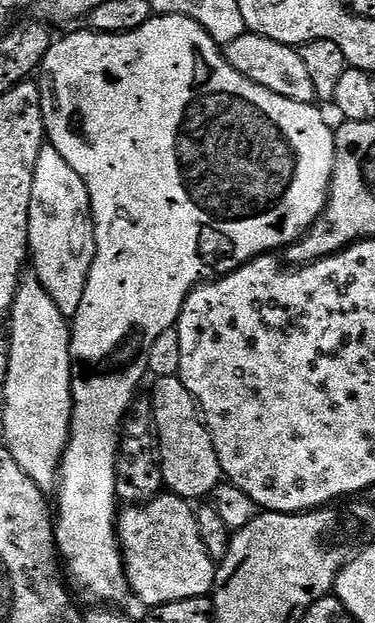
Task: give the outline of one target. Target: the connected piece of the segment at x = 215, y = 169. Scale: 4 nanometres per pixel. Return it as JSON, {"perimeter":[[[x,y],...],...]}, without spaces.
{"perimeter":[[[151,16],[140,30],[124,34],[100,34],[89,30],[74,32],[66,36],[62,44],[55,43],[52,51],[44,61],[46,80],[54,84],[54,102],[47,101],[46,139],[49,147],[60,150],[64,162],[80,174],[84,186],[90,195],[90,213],[94,215],[94,237],[96,238],[96,254],[92,262],[92,270],[88,282],[84,286],[84,299],[80,302],[80,310],[72,317],[72,335],[70,337],[70,389],[74,399],[74,409],[70,419],[70,440],[62,455],[62,467],[58,469],[56,497],[56,527],[54,539],[58,546],[59,557],[64,561],[65,571],[69,579],[74,579],[73,587],[87,592],[92,599],[104,606],[122,606],[131,595],[130,583],[126,577],[126,564],[122,561],[122,548],[118,544],[118,525],[116,523],[120,511],[120,501],[116,482],[118,481],[118,453],[120,451],[120,435],[118,427],[134,400],[134,391],[148,376],[148,353],[150,347],[160,338],[160,334],[171,331],[177,325],[184,302],[188,294],[203,282],[227,276],[244,266],[257,256],[277,253],[295,244],[317,222],[319,214],[326,208],[326,200],[330,196],[330,183],[336,162],[336,146],[334,145],[335,129],[330,128],[322,112],[314,104],[292,102],[292,98],[284,98],[280,94],[272,94],[264,86],[252,82],[240,70],[231,66],[223,49],[192,18],[183,16]]]}

